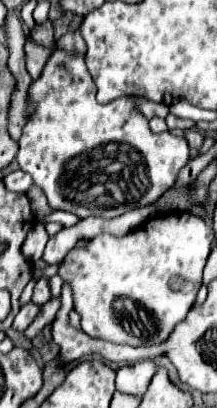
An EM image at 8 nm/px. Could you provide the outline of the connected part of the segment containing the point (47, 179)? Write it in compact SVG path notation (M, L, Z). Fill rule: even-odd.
M56 48L54 54L46 60L46 66L38 80L34 80L28 88L28 106L32 106L32 114L24 124L22 138L18 140L20 150L16 160L20 168L32 176L34 184L38 184L46 192L48 202L54 210L66 210L80 218L112 218L130 210L132 206L146 206L158 200L174 184L178 170L188 162L188 142L170 132L154 134L148 126L148 120L134 108L134 102L130 98L118 98L108 104L96 102L96 86L92 82L92 76L88 74L82 52L66 52ZM108 142L130 144L144 158L148 190L140 196L140 204L96 210L90 206L76 206L76 202L68 202L68 198L64 198L64 190L60 190L60 182L64 182L64 166L68 166L72 158Z

